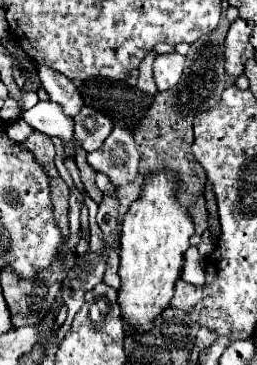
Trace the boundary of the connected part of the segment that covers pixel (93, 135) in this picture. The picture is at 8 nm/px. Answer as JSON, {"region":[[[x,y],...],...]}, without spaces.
{"region":[[[84,107],[76,117],[74,117],[74,137],[80,143],[80,147],[90,153],[102,147],[106,137],[112,131],[112,121],[102,115],[100,111],[94,111],[92,107]]]}

